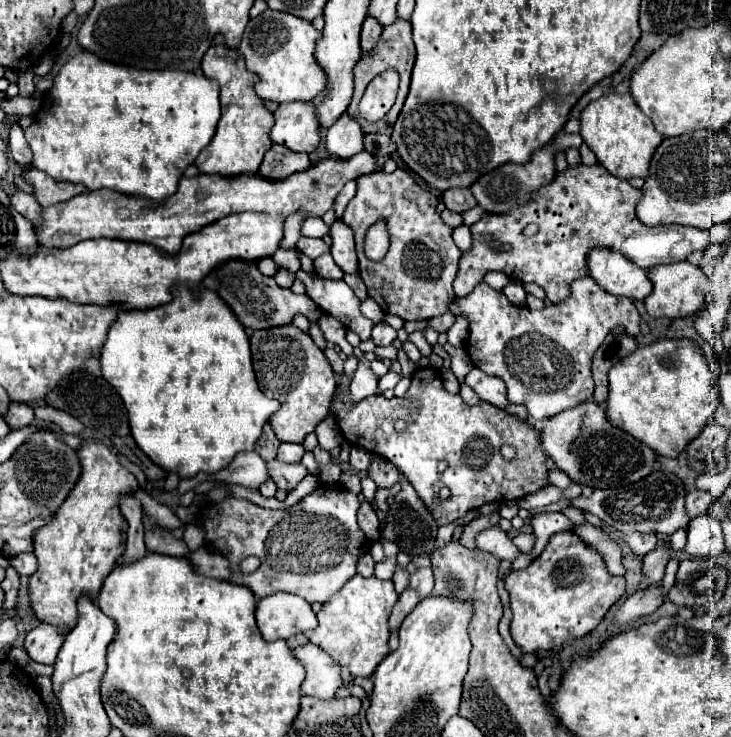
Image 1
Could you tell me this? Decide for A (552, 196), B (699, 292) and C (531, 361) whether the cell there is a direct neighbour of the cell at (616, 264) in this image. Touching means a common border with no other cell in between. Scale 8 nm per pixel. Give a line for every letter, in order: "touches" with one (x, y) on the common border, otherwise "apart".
A: touches (615, 251)
B: touches (651, 283)
C: touches (608, 291)

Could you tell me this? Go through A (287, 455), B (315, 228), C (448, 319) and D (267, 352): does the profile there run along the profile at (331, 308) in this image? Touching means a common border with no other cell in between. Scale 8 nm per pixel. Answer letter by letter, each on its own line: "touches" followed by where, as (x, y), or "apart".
A: apart
B: apart
C: apart
D: apart

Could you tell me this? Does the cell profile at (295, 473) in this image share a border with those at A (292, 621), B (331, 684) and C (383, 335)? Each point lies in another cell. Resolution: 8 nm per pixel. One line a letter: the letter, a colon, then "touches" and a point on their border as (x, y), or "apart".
A: apart
B: apart
C: apart

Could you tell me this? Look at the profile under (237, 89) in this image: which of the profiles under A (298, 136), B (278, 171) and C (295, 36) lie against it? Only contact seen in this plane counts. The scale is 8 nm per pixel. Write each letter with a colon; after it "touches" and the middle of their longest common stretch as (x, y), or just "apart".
A: touches (269, 129)
B: touches (262, 157)
C: touches (252, 72)

